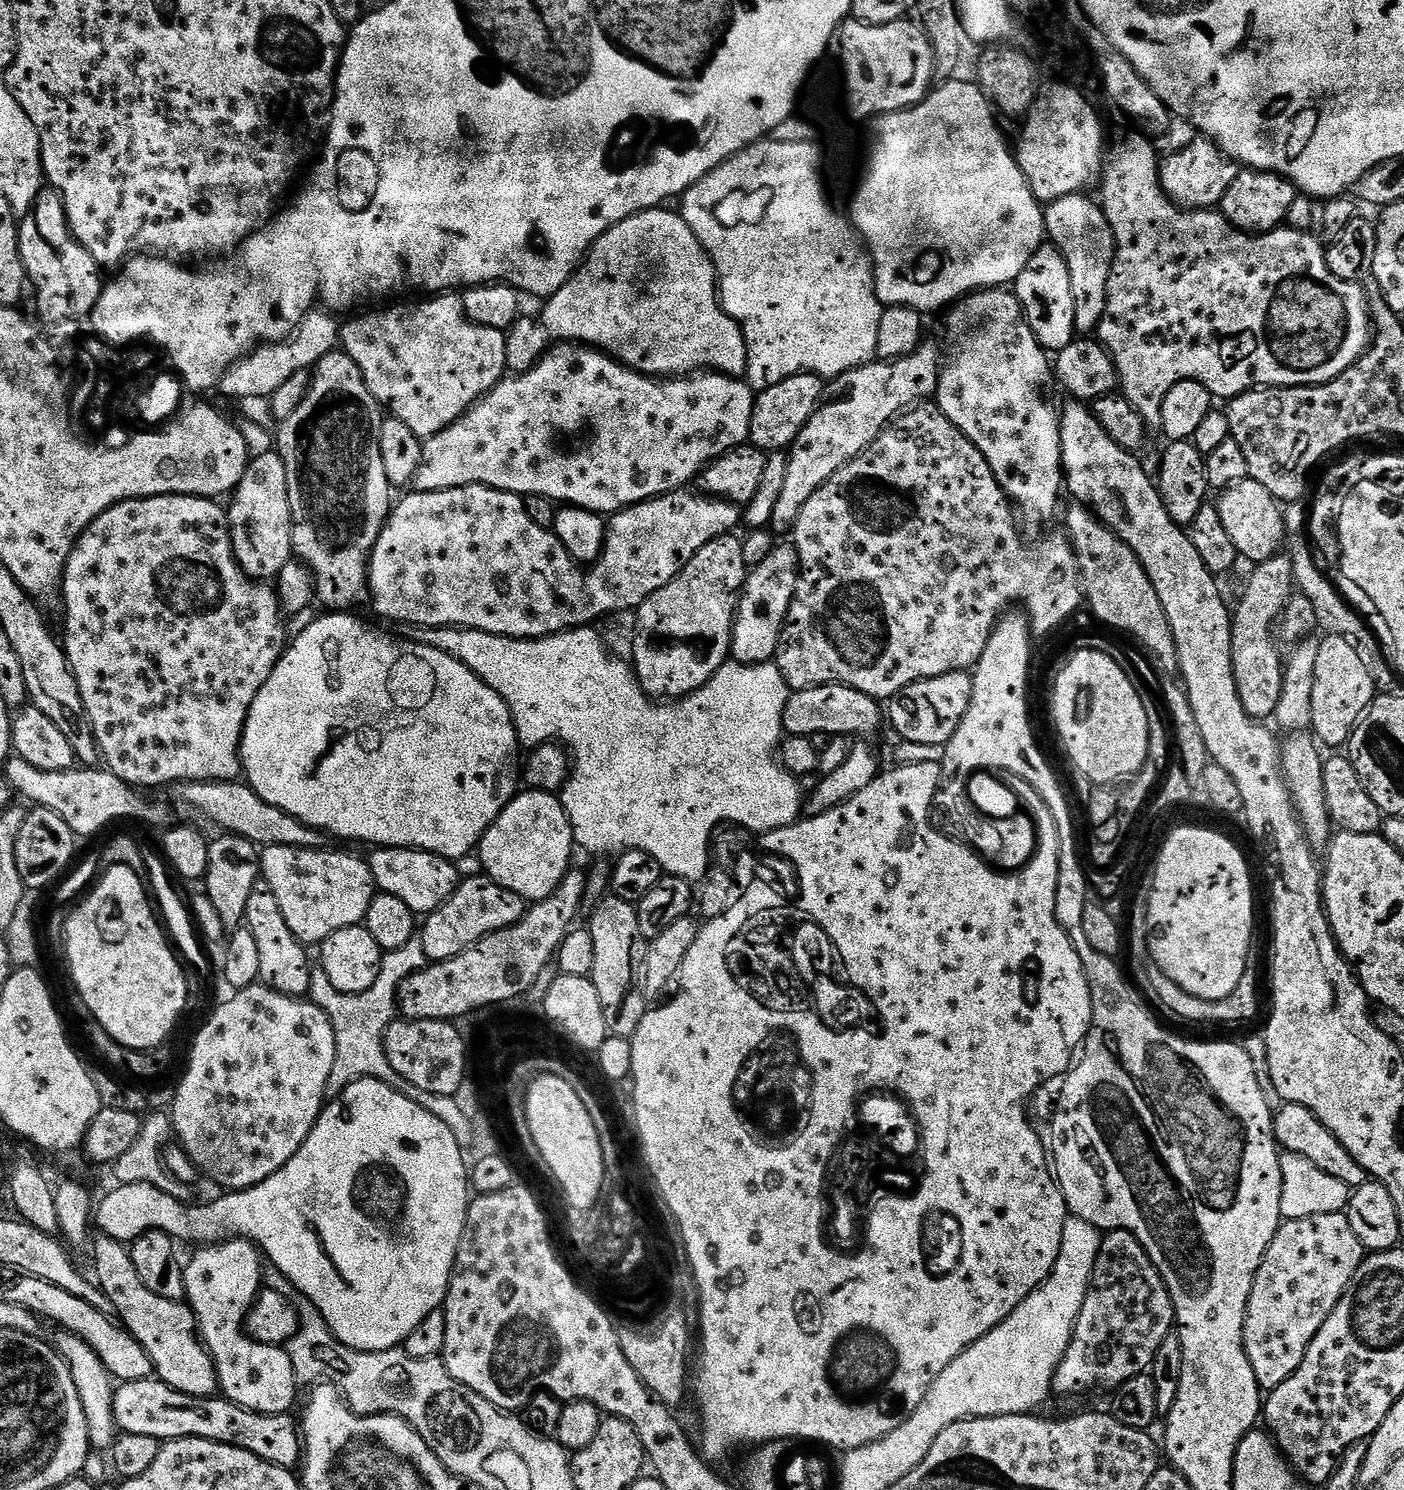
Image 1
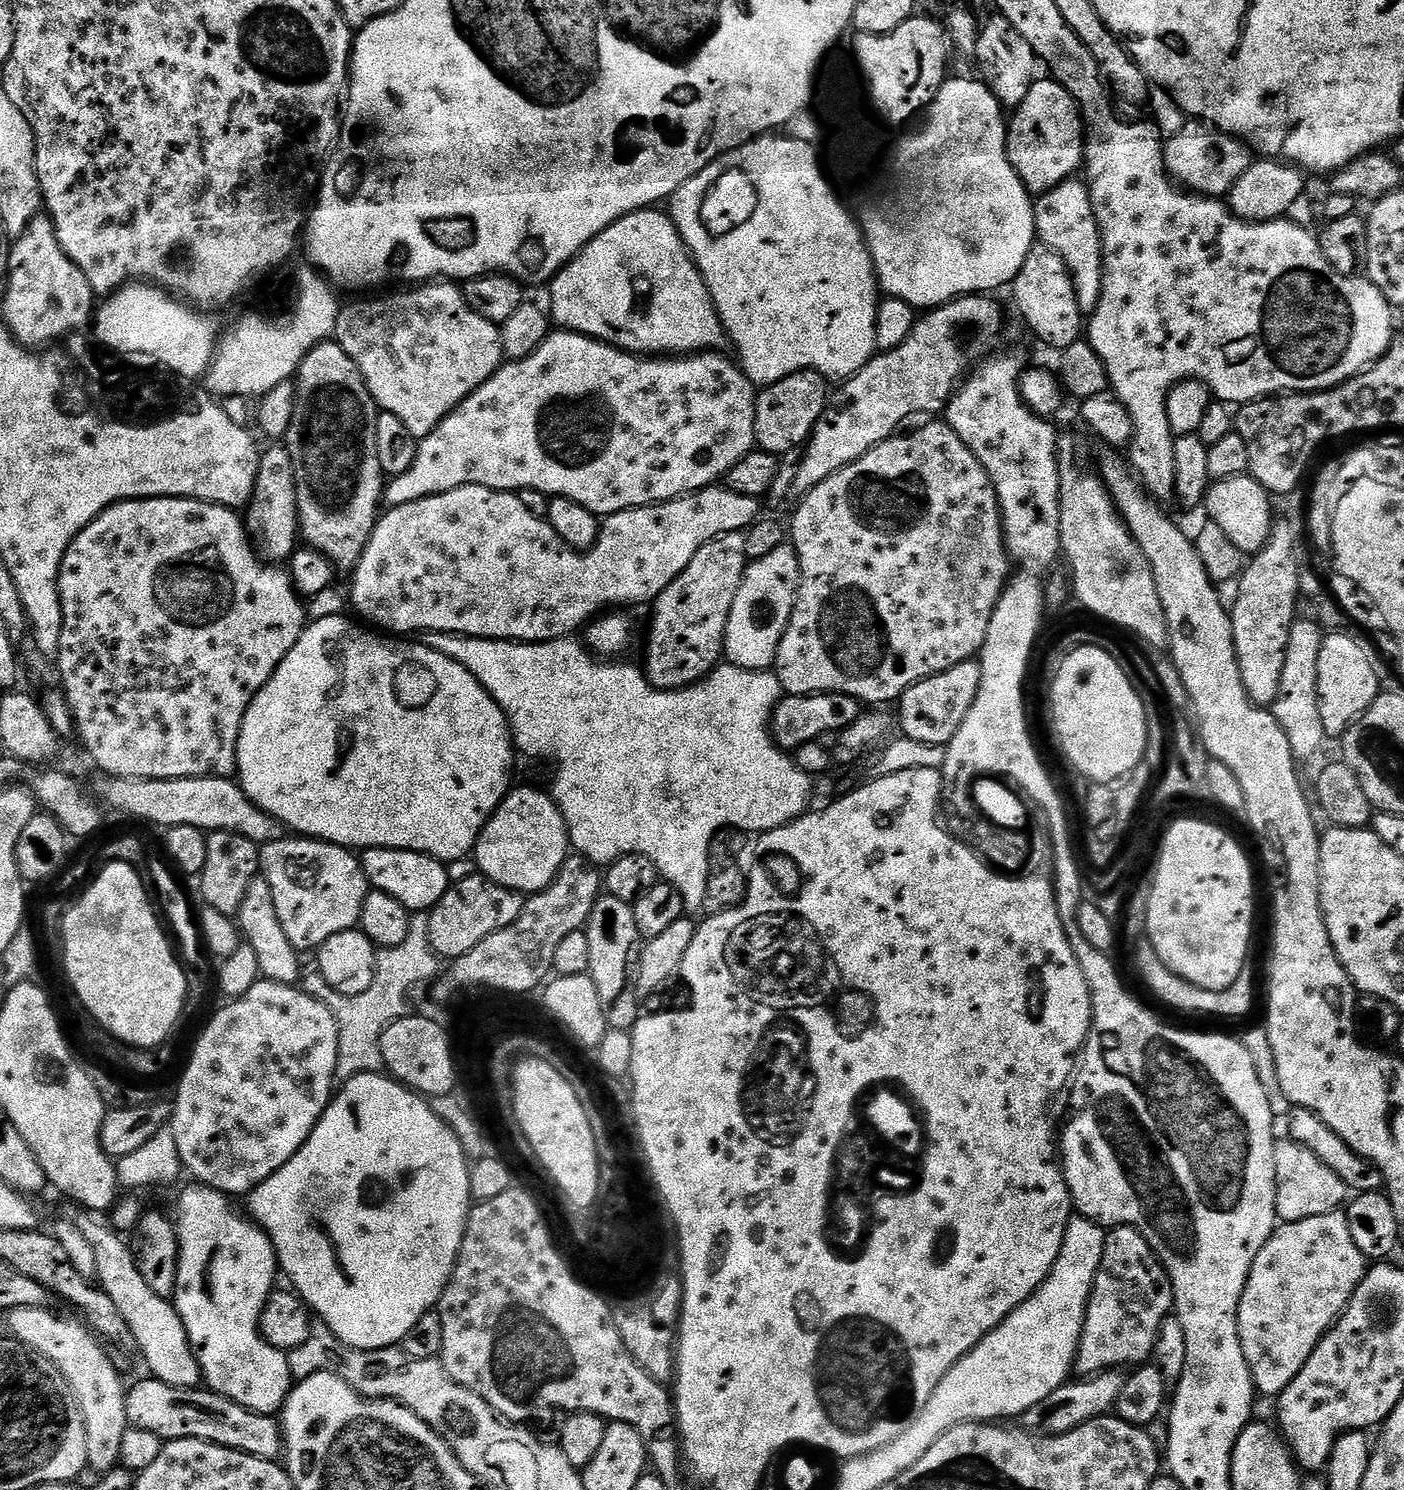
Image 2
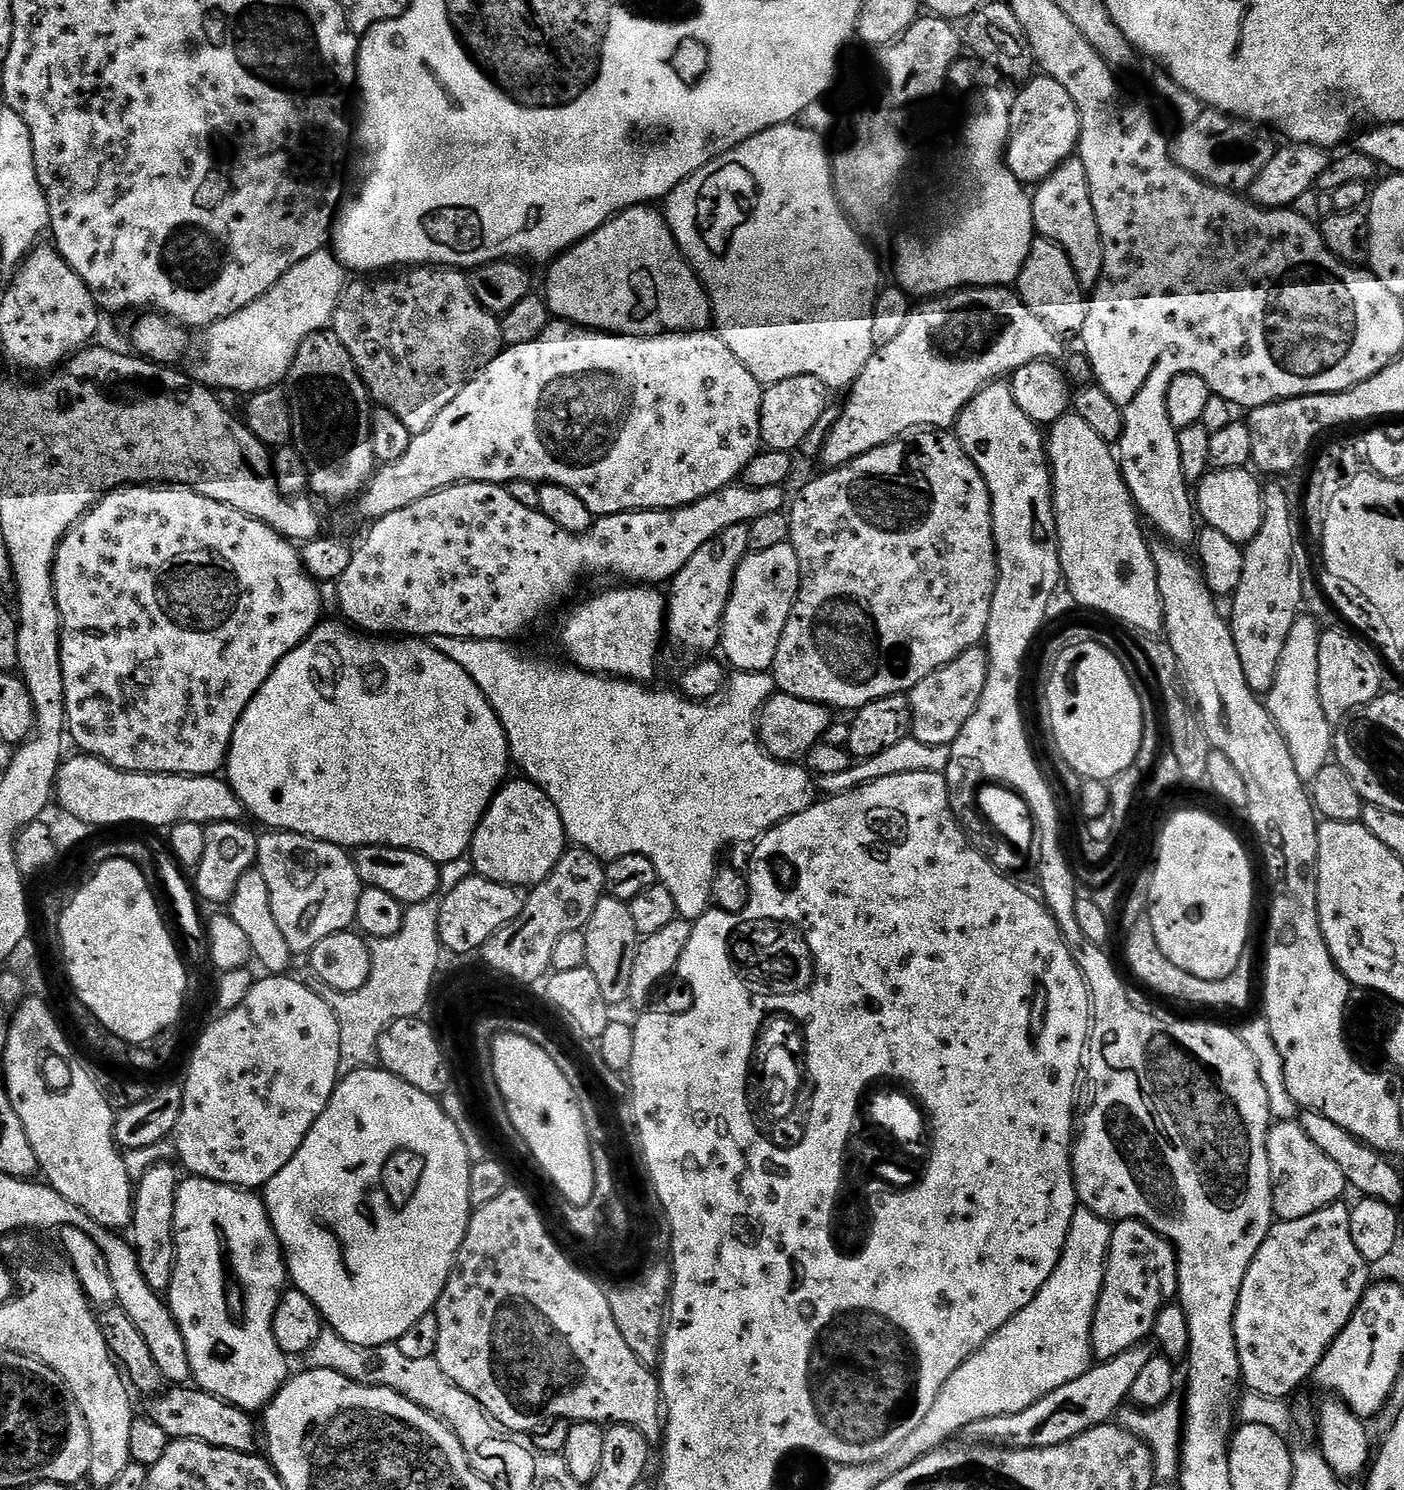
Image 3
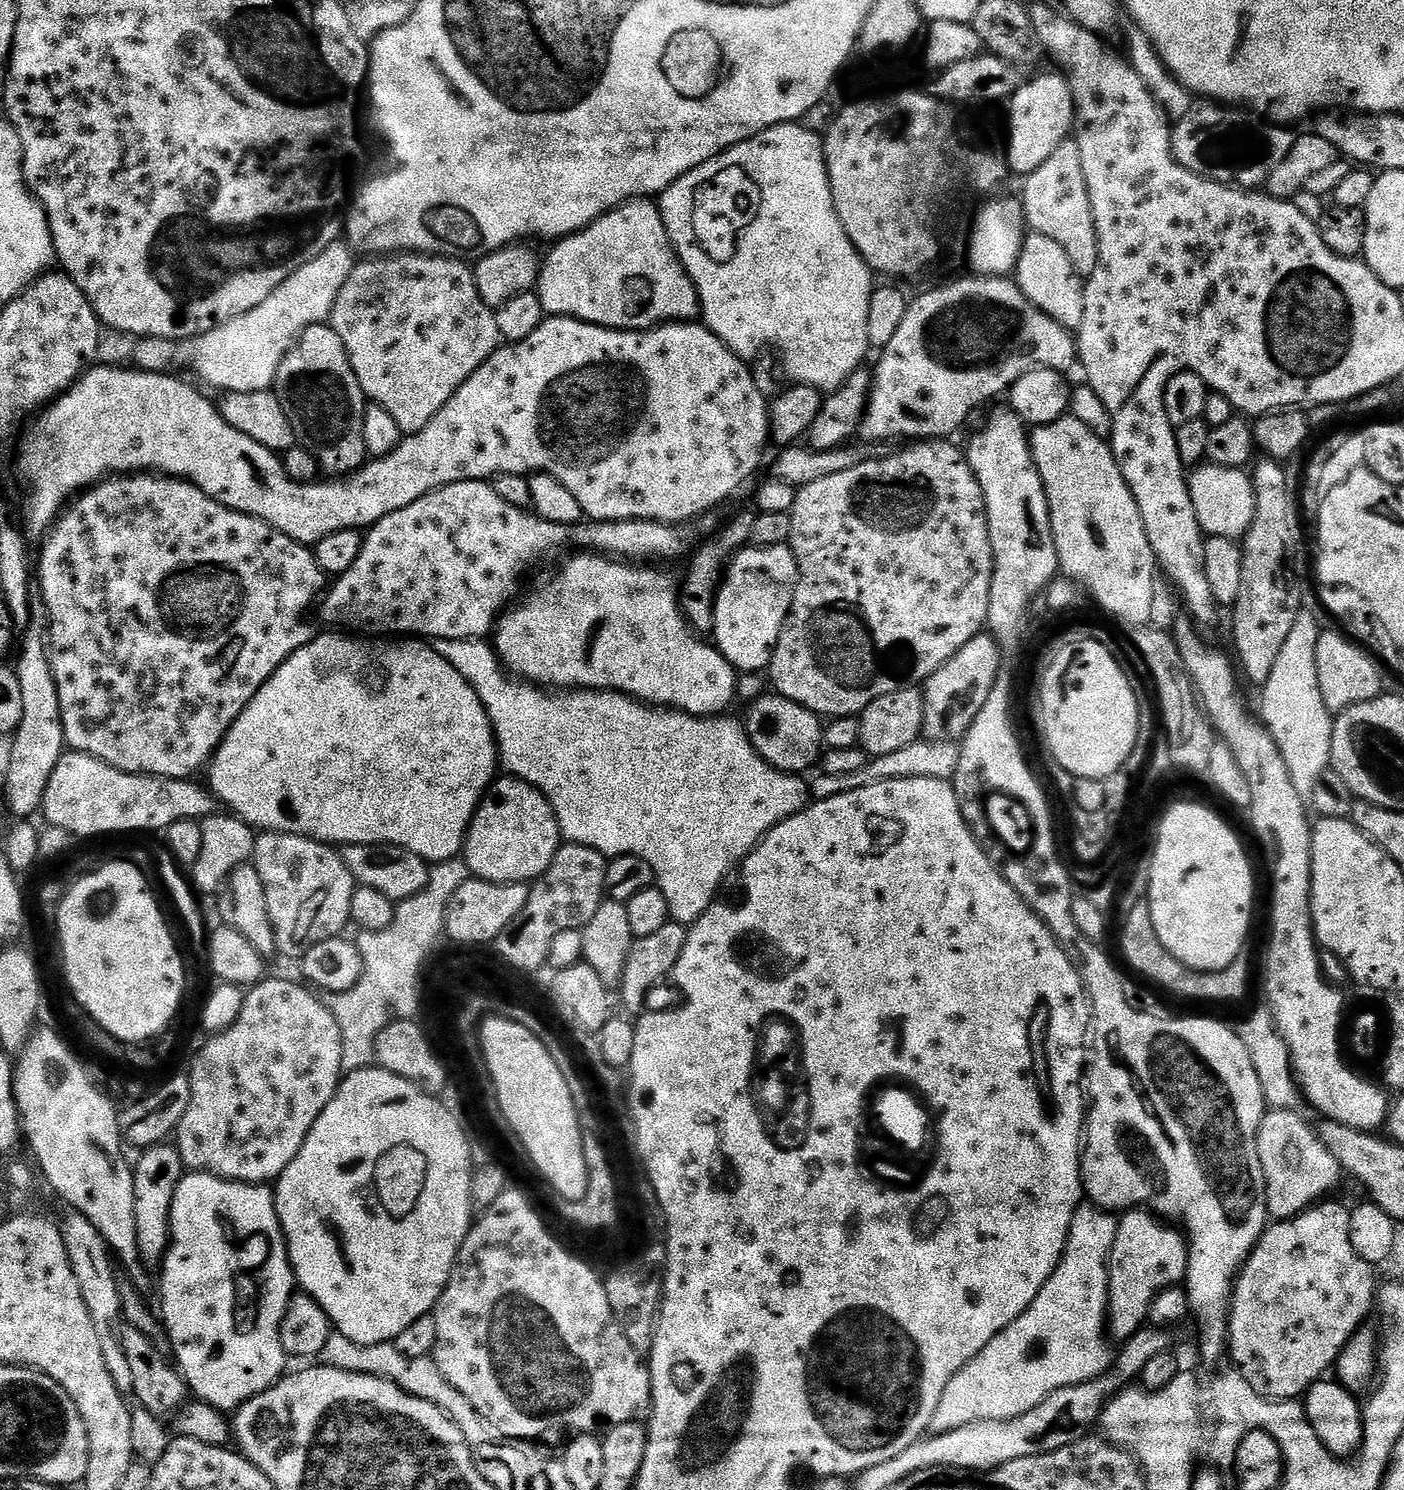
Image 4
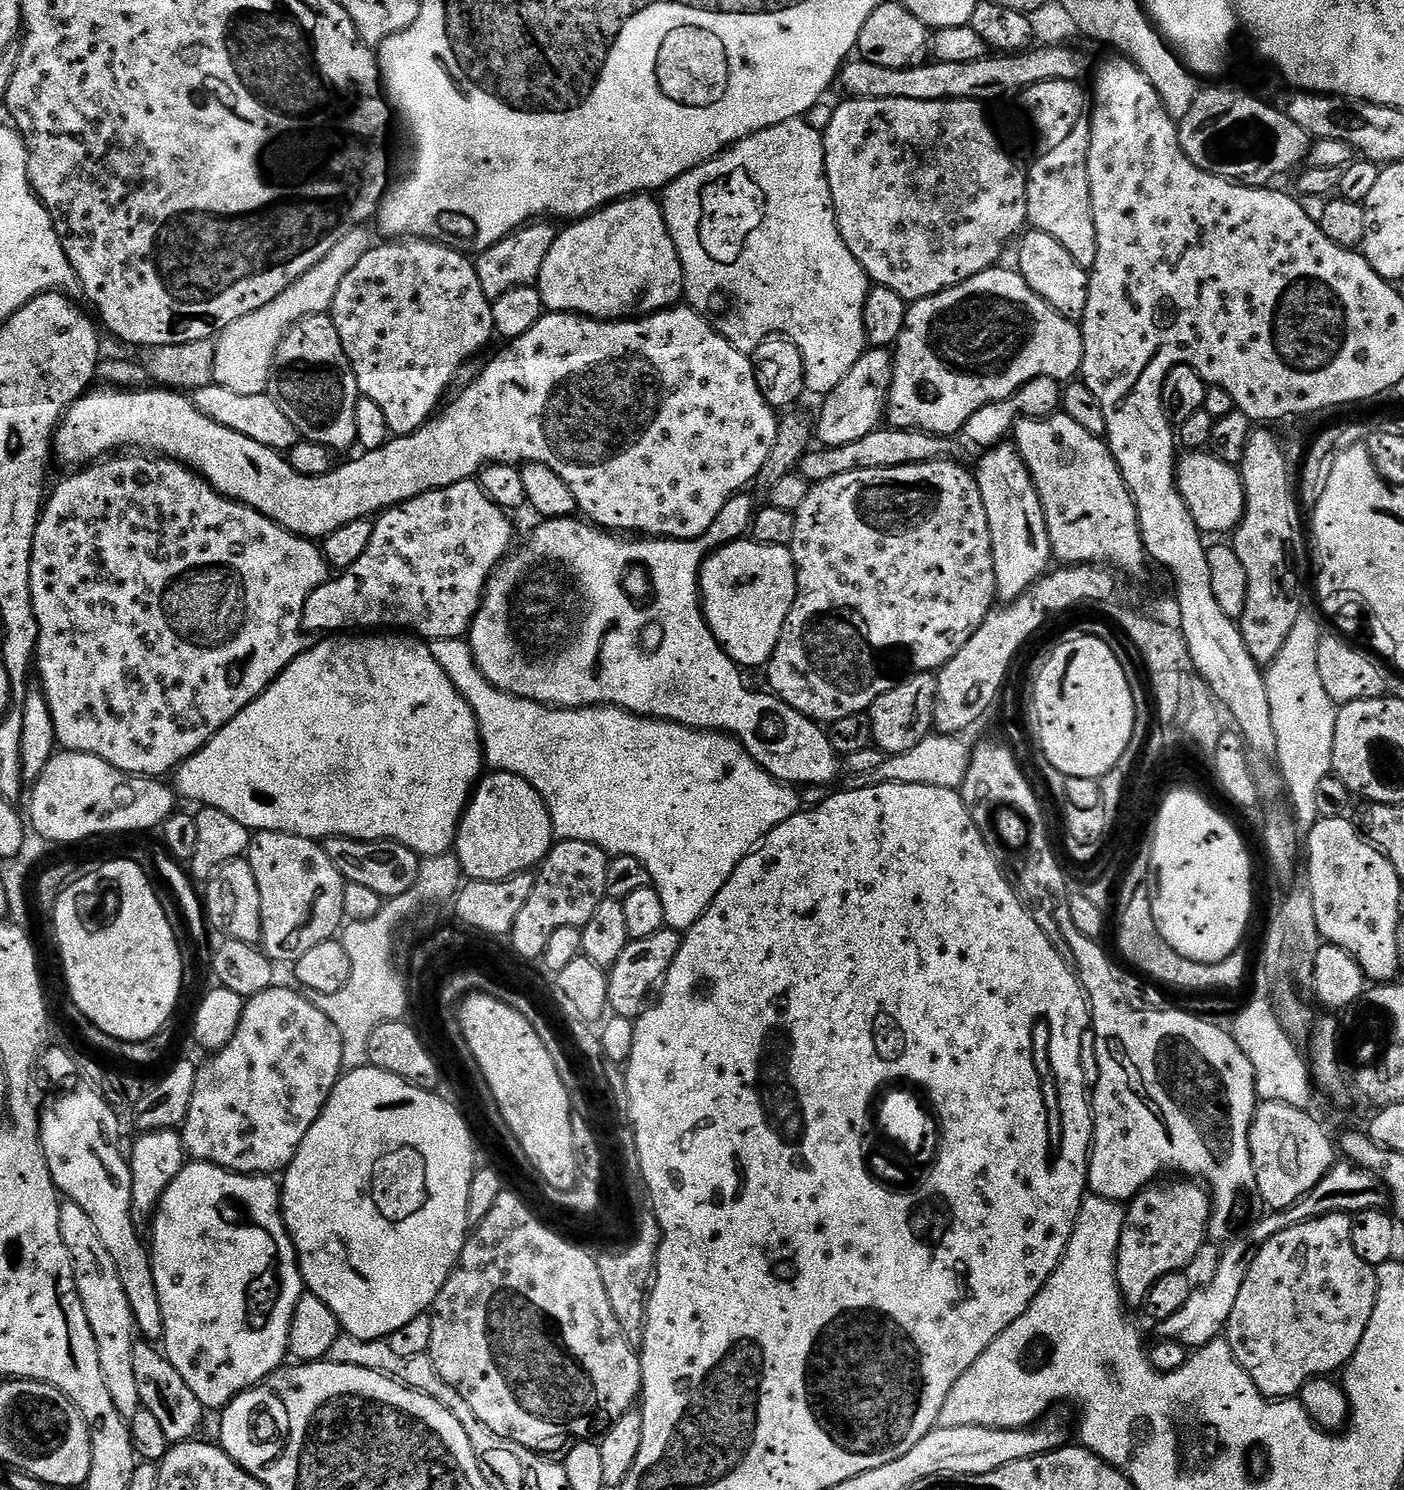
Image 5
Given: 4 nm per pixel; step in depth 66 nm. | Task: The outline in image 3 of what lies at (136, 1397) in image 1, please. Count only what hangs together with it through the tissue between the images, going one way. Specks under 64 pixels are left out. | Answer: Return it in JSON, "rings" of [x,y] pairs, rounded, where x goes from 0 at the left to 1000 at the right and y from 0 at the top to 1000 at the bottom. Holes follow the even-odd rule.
{"rings":[[[123,930],[106,940],[108,940],[104,945],[104,950],[113,954],[113,957],[115,957],[123,966],[143,966],[153,972],[177,976],[183,974],[184,958],[179,956],[180,951],[152,936],[145,934],[139,930]]]}

